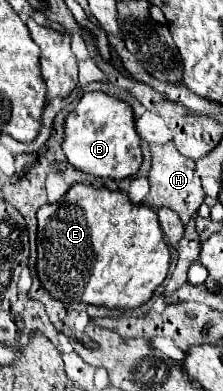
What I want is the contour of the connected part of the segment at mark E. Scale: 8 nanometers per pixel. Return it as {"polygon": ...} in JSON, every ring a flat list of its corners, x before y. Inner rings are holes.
{"polygon":[[75,184,59,204,37,210,37,276,41,286,61,302,79,302,101,308,139,308,151,300,157,286,169,270,169,250,157,220,157,212,147,204,131,204,125,192,95,190,93,186]]}

